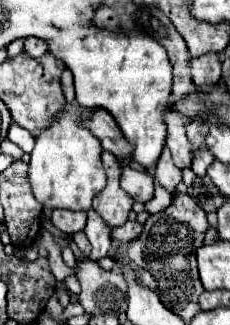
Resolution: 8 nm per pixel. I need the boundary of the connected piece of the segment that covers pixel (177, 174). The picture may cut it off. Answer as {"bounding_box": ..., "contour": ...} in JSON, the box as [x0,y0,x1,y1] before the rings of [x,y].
{"bounding_box":[153,148,181,192],"contour":[[[165,148],[161,158],[155,164],[155,172],[153,172],[155,180],[169,192],[173,192],[177,188],[177,184],[181,182],[181,170],[173,164],[171,160],[171,152]]]}

